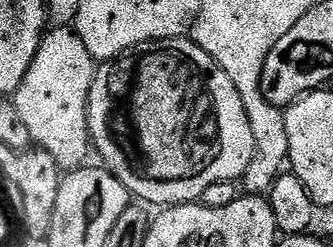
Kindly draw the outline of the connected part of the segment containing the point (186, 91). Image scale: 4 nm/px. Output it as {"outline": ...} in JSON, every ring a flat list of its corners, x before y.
{"outline":[[188,36,145,42,123,51,108,63,98,64,97,74,93,77,89,92,87,119,89,140,96,156,97,153,101,156,100,164,113,173,115,179,123,183,123,187,127,187,130,195,149,207,200,202,203,191,207,191,211,183,236,182,244,178,247,167,251,167,251,159,255,155,255,135,251,135,251,119,247,119,247,107,243,107,243,99,239,99,239,91,235,91,235,83,231,83,227,71,223,71,223,67,219,67,219,63,215,63,215,59,211,59,211,55,207,55,207,51,203,51,203,47,199,47]]}

